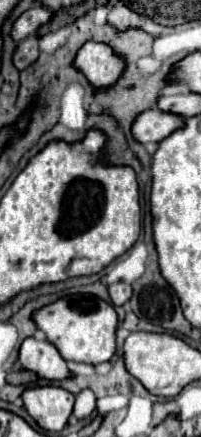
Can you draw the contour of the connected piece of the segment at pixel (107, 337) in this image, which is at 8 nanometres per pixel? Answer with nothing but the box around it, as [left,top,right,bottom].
[33,295,117,365]

